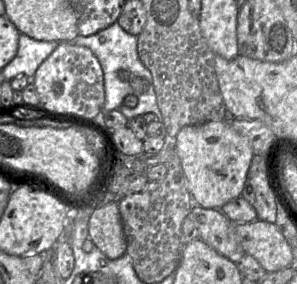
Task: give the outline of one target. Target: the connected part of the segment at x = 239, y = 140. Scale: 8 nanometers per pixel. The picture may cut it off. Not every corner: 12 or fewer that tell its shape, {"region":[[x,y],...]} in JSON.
{"region":[[229,122],[185,126],[174,149],[195,205],[241,196],[254,152]]}

